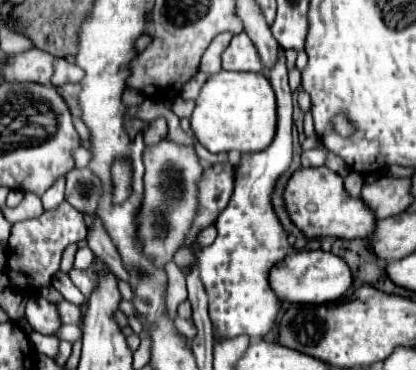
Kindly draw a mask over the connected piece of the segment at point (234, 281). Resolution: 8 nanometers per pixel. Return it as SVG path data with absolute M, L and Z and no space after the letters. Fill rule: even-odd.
M282 47L278 51L278 61L270 69L270 83L278 99L276 137L268 149L240 159L234 195L216 219L218 237L212 245L202 249L196 265L196 275L202 279L208 293L208 311L214 325L214 337L250 335L252 339L258 339L272 329L278 315L278 297L270 289L268 271L274 263L286 257L290 247L270 205L270 195L276 177L280 177L292 161L292 93L288 87L288 67Z

